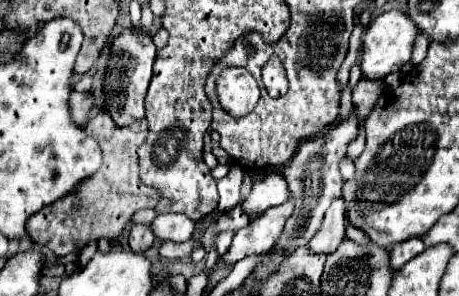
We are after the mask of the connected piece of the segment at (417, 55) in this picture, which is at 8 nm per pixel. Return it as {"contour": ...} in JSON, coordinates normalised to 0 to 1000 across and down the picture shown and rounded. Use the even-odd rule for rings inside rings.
{"contour":[[[911,118],[911,132],[902,139],[893,213],[915,220],[915,206],[924,206],[924,193],[928,193],[928,172],[932,172],[932,132],[924,118]]]}

